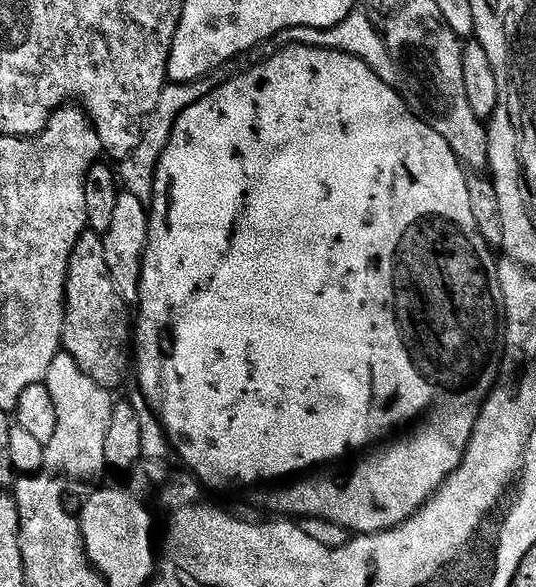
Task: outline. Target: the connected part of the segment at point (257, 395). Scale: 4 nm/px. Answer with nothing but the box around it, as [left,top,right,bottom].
[134,45,506,535]

